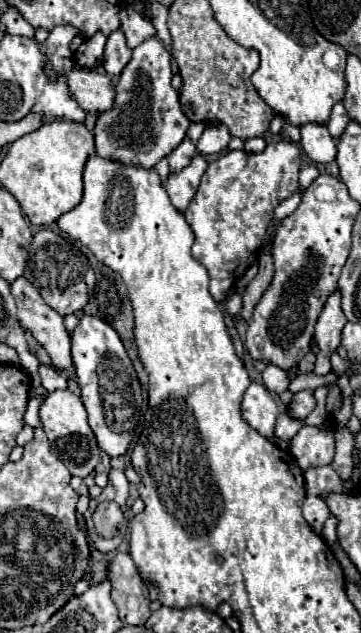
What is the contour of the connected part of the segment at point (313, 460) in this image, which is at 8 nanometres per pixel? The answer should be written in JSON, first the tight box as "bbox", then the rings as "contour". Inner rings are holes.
{"bbox":[290,423,334,469],"contour":[[[324,423],[322,427],[304,427],[290,443],[290,453],[300,469],[328,465],[334,451],[334,423]]]}

